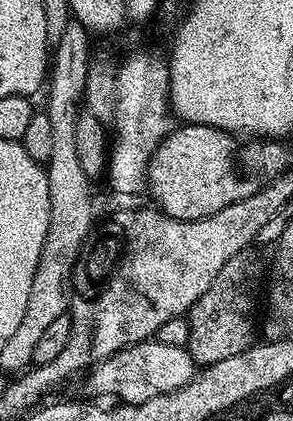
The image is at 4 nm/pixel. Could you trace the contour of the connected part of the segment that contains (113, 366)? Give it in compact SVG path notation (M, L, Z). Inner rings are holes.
M155 339L139 341L129 349L120 349L105 361L93 365L87 370L84 381L83 396L95 399L98 395L118 395L125 405L146 403L146 399L154 399L154 395L166 395L170 391L178 391L186 387L198 372L196 360L185 347L170 347L170 343L162 343Z

